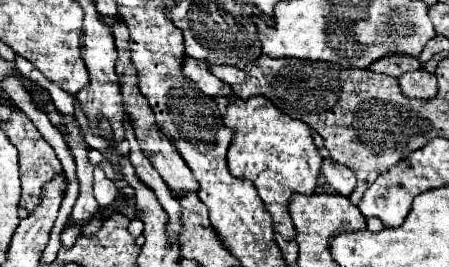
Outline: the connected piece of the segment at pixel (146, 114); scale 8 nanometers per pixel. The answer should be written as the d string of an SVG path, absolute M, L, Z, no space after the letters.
M118 16L118 24L112 28L112 34L114 34L114 40L116 40L116 50L118 50L118 62L116 62L116 72L120 76L120 92L122 92L122 98L124 98L124 112L128 116L128 120L132 122L134 126L134 132L136 132L136 140L140 142L140 148L142 152L150 158L152 166L160 172L160 176L164 178L164 182L168 184L168 188L176 194L176 192L184 192L184 190L192 190L196 192L198 184L196 184L196 178L192 176L192 172L188 170L188 166L184 164L182 156L176 152L176 148L172 146L172 140L168 140L162 130L156 126L156 120L154 120L154 112L148 104L148 100L140 94L138 90L138 74L136 74L136 68L130 60L130 36L128 36L128 28L124 26L122 18Z

